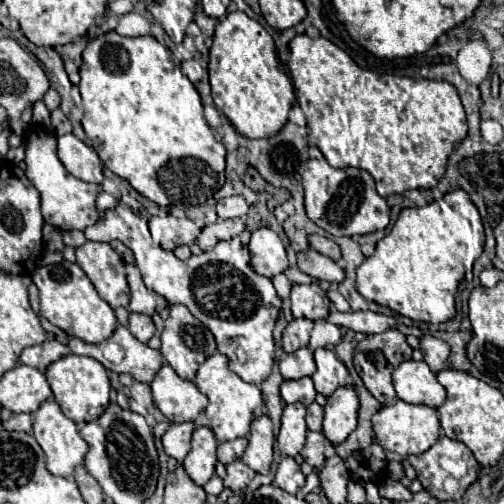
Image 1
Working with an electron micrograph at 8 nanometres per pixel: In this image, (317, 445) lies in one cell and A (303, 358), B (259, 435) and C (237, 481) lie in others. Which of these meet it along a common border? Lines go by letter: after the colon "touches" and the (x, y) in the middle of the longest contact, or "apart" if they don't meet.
A: apart
B: apart
C: apart

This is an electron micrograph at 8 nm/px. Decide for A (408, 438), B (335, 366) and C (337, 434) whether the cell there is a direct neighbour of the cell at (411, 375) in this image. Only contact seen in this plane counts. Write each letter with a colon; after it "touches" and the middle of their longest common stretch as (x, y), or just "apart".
A: touches (416, 403)
B: apart
C: apart

